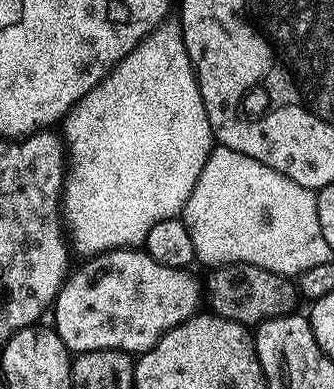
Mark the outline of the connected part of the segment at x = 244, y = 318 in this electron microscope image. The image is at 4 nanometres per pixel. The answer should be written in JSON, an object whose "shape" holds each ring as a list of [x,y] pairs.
{"shape":[[[223,264],[215,267],[213,272],[210,288],[208,284],[208,304],[210,300],[214,307],[211,308],[213,315],[247,326],[257,326],[263,320],[291,315],[297,309],[294,307],[300,301],[300,293],[295,281],[289,276],[281,276],[251,264]]]}

